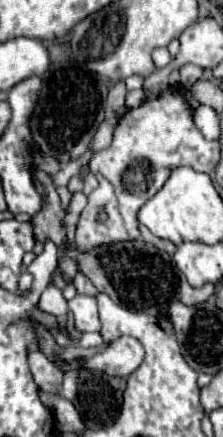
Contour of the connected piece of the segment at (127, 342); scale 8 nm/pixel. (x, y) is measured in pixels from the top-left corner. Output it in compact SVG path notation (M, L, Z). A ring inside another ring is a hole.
M123 335L87 359L85 365L95 371L107 371L107 375L113 377L129 377L143 363L143 355L143 345L135 337Z

